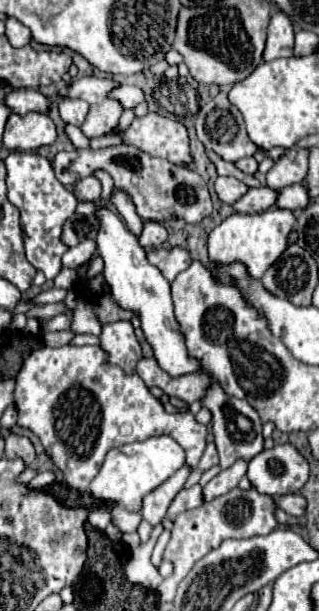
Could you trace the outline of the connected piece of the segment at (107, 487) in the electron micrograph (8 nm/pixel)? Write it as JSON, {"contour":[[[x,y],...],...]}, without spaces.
{"contour":[[[166,434],[152,436],[142,442],[124,444],[124,446],[112,448],[106,454],[106,460],[100,466],[98,476],[90,484],[90,494],[98,500],[120,504],[128,512],[140,512],[144,496],[156,490],[162,482],[166,482],[182,466],[184,466],[184,450],[178,442],[174,442]]]}

